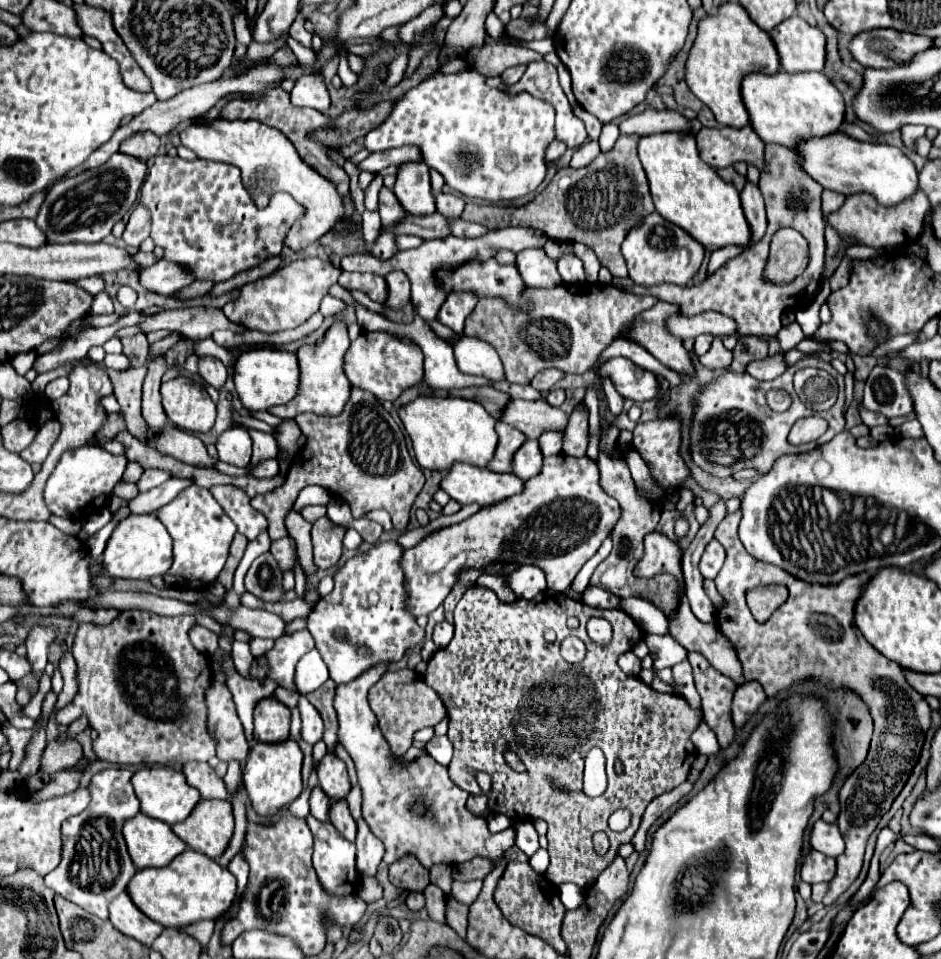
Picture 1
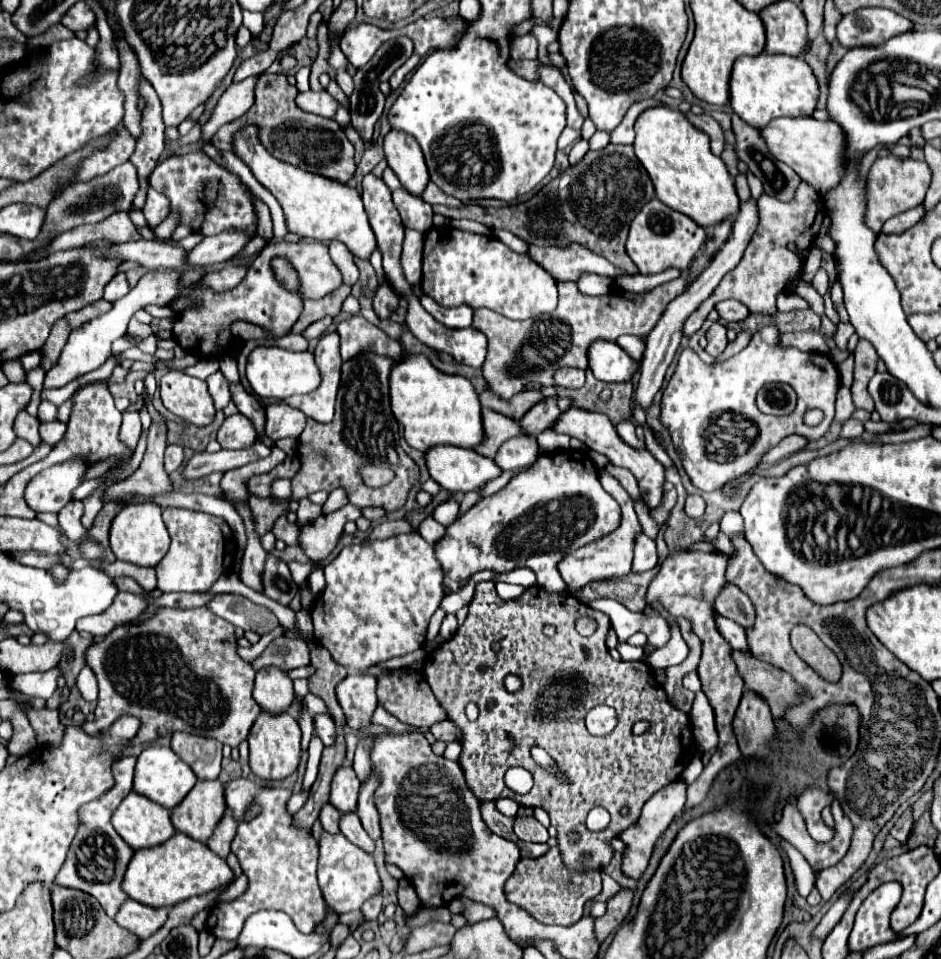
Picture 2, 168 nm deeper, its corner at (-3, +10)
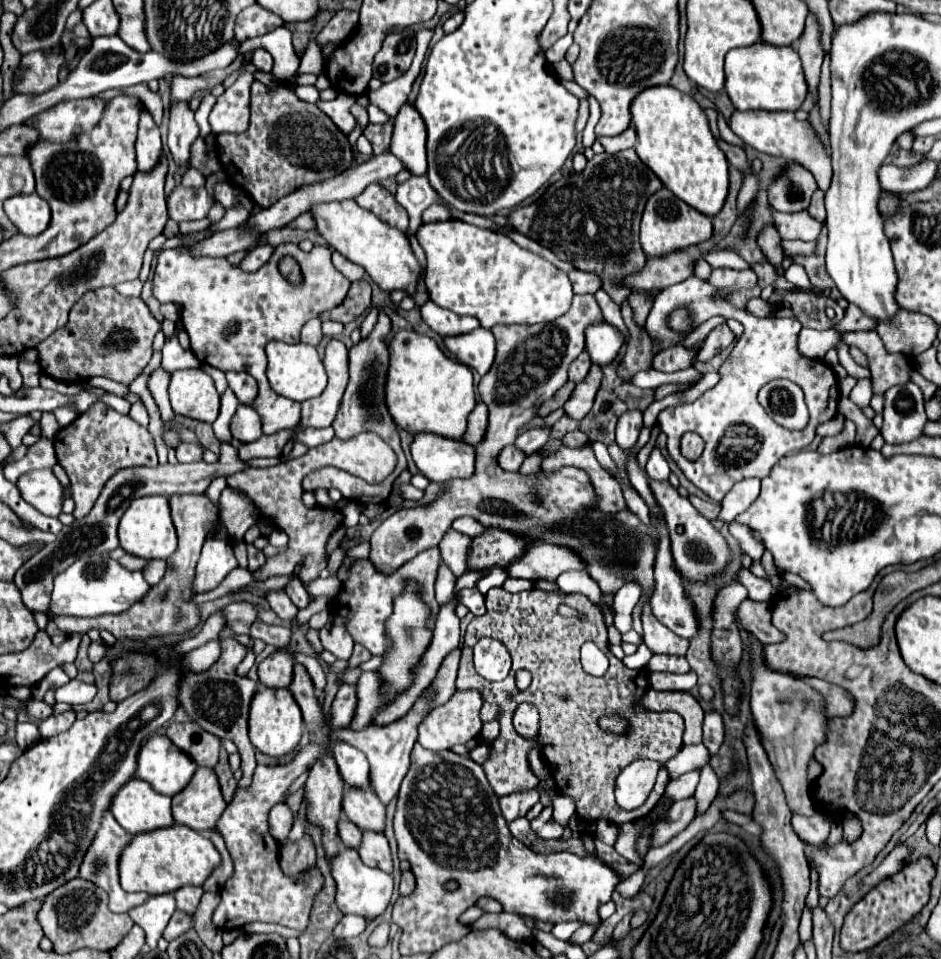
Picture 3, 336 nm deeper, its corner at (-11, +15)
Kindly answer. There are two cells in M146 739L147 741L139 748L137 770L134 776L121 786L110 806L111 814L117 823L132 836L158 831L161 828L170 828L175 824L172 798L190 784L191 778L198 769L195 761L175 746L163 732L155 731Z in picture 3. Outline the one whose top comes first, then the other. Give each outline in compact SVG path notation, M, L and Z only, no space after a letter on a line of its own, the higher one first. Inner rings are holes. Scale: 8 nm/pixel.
M155 731L146 739L147 741L142 743L141 748L139 748L137 770L135 770L134 777L147 781L158 793L173 798L175 794L182 792L187 784L190 784L198 766L195 761L191 760L191 757L188 757L184 751L175 746L163 732Z
M134 776L115 794L110 811L122 829L132 836L175 824L172 798L158 793L147 781Z

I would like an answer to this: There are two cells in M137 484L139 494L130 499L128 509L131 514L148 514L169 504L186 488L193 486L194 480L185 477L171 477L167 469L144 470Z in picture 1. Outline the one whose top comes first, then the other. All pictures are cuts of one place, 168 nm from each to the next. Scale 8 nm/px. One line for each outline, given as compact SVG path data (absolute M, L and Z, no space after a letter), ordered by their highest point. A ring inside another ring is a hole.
M152 468L144 470L144 474L142 474L135 484L137 484L139 492L146 492L146 490L155 488L155 486L161 486L169 478L171 478L171 473L167 469Z
M171 477L161 486L155 486L155 488L146 490L146 492L139 492L137 496L130 499L127 507L131 514L157 512L159 508L175 500L180 492L193 486L193 484L194 480L191 478Z

